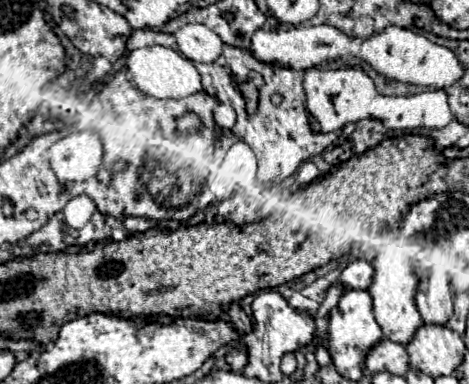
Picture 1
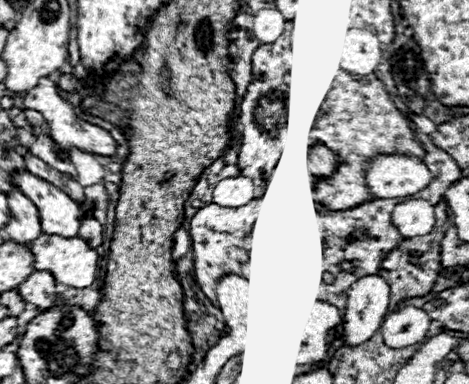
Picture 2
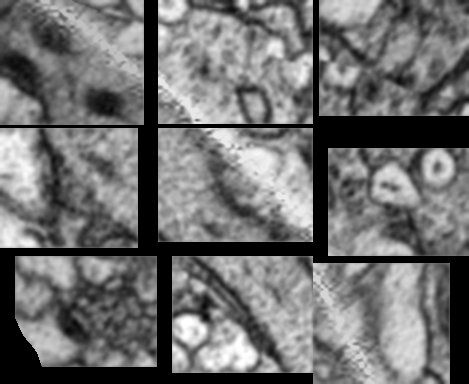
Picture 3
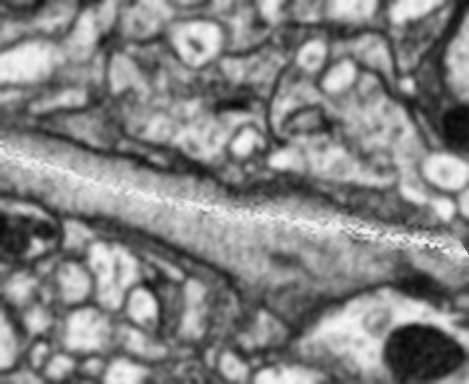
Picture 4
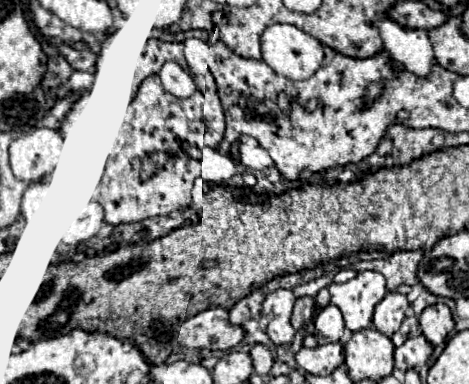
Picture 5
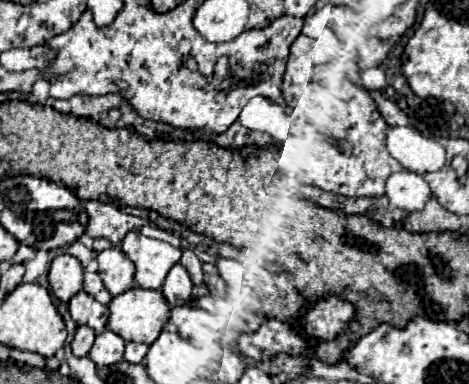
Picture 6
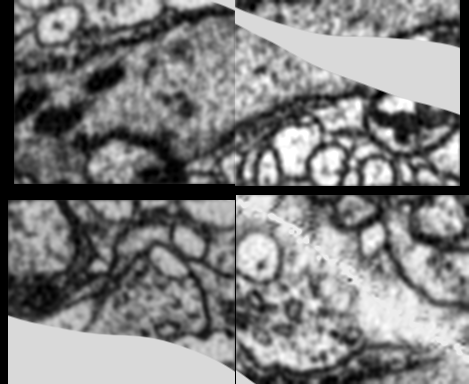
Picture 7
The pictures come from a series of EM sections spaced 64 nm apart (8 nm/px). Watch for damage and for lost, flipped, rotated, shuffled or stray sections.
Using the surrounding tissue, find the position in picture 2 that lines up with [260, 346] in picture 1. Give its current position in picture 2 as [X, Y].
[60, 105]

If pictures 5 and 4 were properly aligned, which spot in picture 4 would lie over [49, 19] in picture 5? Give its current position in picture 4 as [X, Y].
[437, 18]

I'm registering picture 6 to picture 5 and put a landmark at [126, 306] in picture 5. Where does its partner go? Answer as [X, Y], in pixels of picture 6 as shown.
[361, 289]

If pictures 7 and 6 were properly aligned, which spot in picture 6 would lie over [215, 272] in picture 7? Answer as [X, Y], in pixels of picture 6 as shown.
[276, 26]

